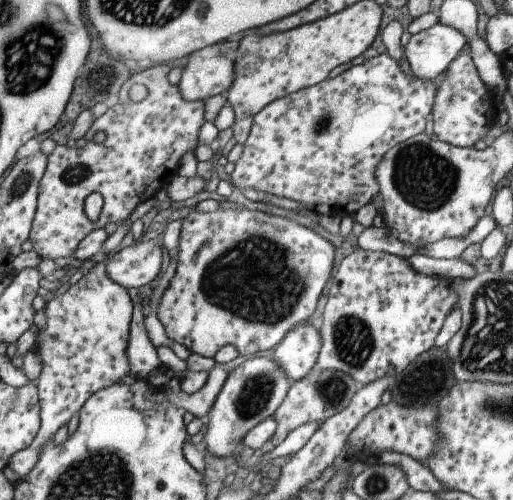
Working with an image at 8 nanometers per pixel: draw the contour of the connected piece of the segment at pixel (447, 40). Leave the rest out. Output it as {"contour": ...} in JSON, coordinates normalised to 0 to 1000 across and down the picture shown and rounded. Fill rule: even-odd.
{"contour":[[[854,44],[832,60],[801,70],[793,88],[784,96],[784,108],[789,110],[789,120],[793,120],[793,128],[809,156],[844,162],[873,136],[873,128],[893,110],[906,86],[908,76],[901,70],[899,60]]]}

